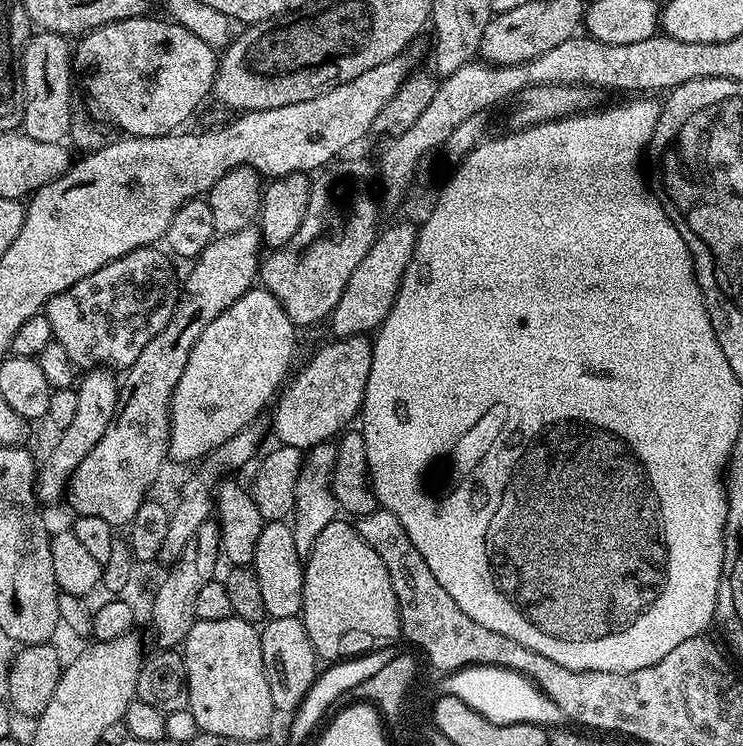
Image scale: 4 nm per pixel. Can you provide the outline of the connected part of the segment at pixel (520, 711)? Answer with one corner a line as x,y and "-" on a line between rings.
473,666
459,668
457,672
449,672
443,677
440,692
446,696
453,696
466,706
478,710
488,720
496,724
539,724
560,726
565,723
562,710
550,702
550,698
542,689
537,688
532,681
525,678
521,672
511,672
509,668
489,668
487,666

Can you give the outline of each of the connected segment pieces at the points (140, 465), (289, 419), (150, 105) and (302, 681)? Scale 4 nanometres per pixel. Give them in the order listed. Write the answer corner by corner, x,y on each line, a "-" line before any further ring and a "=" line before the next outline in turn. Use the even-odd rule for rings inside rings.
249,226
229,236
217,235
189,267
193,268
182,280
183,291
169,324
147,343
142,354
123,373
116,417
106,434
98,438
98,446
78,462
68,482
66,500
72,503
76,516
102,518
102,522
113,526
127,526
134,514
138,514
138,506
149,499
148,491
159,478
164,460
169,459
172,395
178,378
182,378
182,370
186,370
186,358
190,358
190,350
202,330
257,283
262,263
260,248
262,237
255,227
=
362,335
336,338
331,342
333,344
318,349
312,361
297,376
295,373
279,393
272,428
280,444
307,450
335,441
351,425
348,423
361,415
366,382
370,382
372,340
=
135,16
95,28
81,37
72,50
73,63
92,71
89,101
97,103
117,129
122,128
125,135
134,137
168,136
181,129
204,98
211,95
219,64
217,51
204,40
168,18
151,16
=
300,616
271,618
259,629
259,633
262,666
266,666
266,683
270,685
272,707
293,713
306,698
318,675
318,657
310,642
310,634
306,634
306,626

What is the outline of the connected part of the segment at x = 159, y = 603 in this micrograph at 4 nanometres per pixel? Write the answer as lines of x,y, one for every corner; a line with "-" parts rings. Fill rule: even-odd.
210,518
190,538
186,550
171,565
172,568
164,576
164,581
156,588
156,597
152,600
152,636
160,640
159,647
164,650
176,650
181,647
190,634
190,626
196,624
194,598
198,598
198,590
206,586
217,575
216,563
221,563
220,526
215,519

